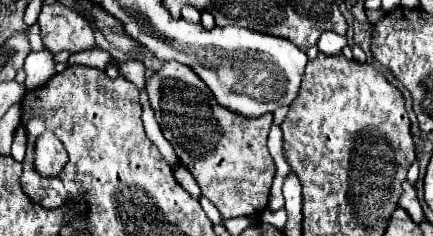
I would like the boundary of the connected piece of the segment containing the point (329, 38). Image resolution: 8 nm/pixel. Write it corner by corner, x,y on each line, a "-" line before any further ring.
325,32
325,34
321,34
321,38
319,38
319,42
317,42
319,50
321,50
323,54
331,54
331,56
341,54
341,50
343,50
345,44
347,44
347,38
341,36
341,34
335,34
335,32

